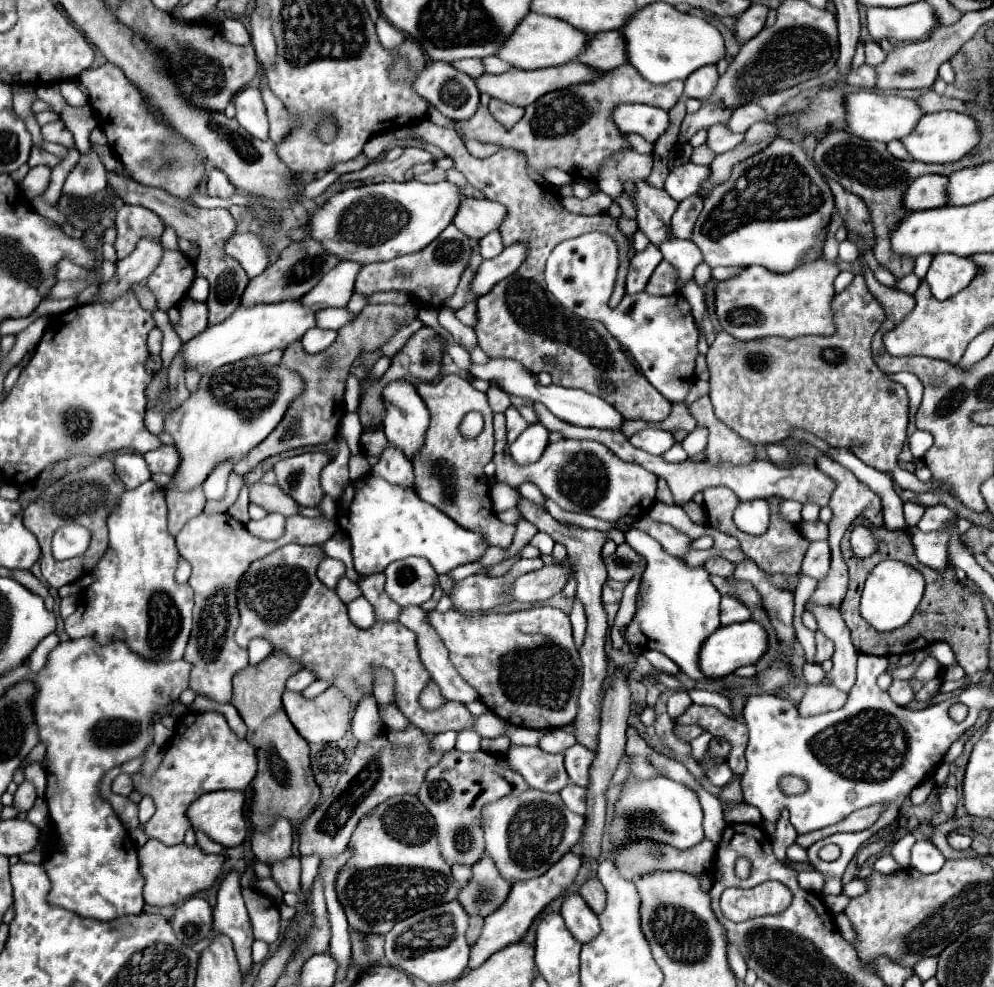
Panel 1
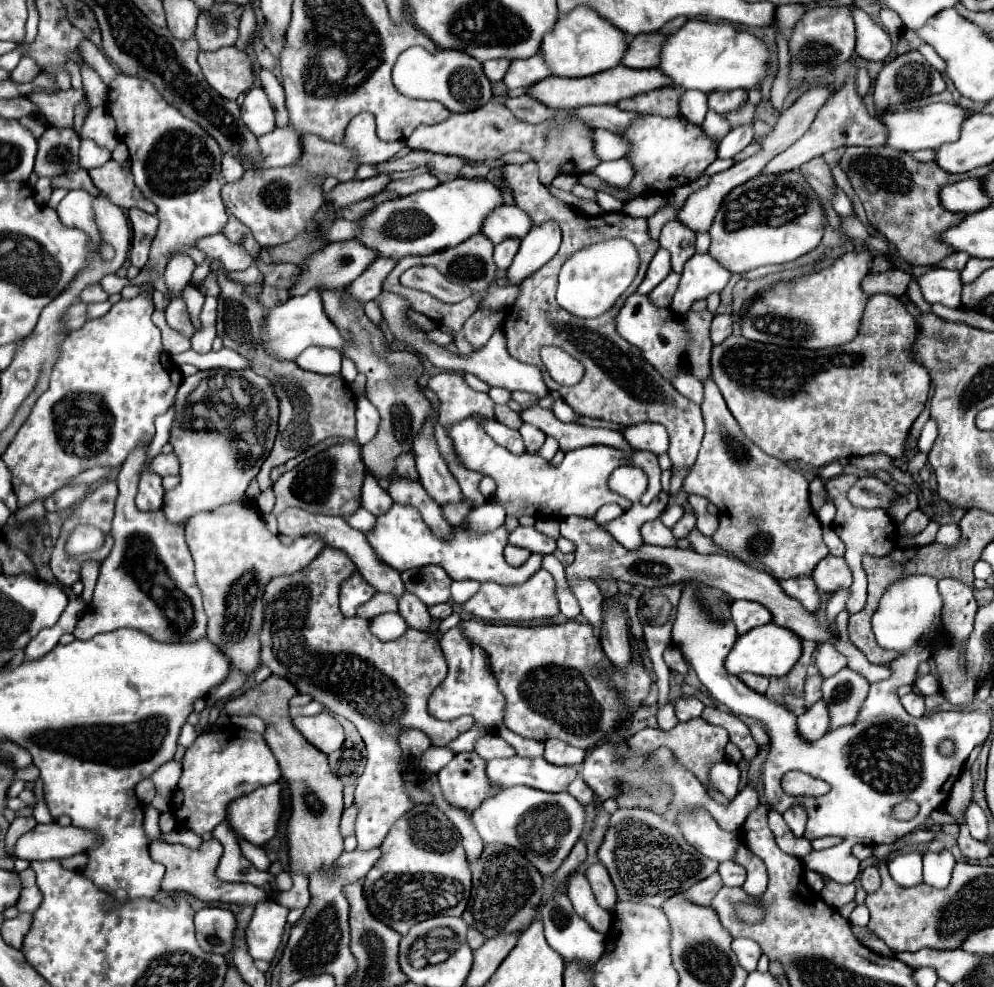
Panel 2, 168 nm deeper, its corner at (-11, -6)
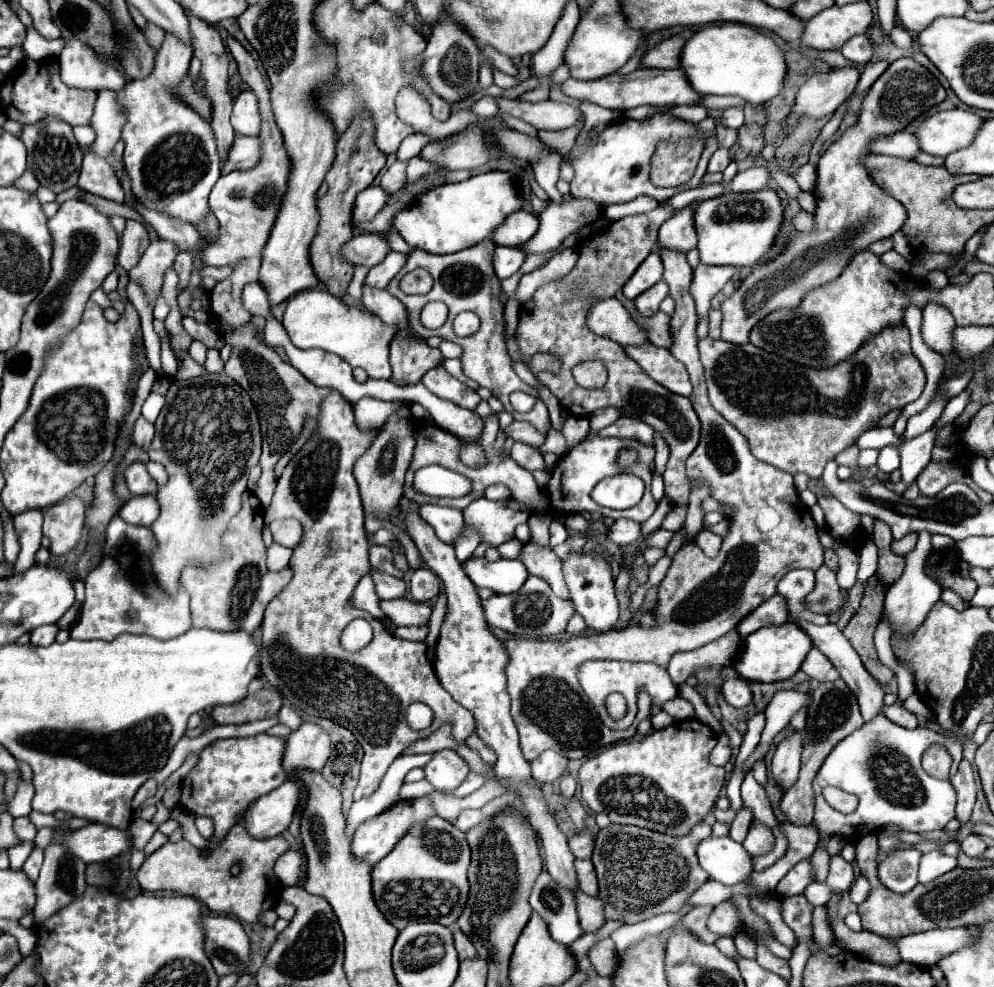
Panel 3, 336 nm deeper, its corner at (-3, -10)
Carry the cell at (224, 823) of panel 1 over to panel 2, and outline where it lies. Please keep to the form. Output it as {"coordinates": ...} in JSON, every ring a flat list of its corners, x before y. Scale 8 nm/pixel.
{"coordinates":[[279,783,259,787,229,805,227,823,253,845,265,845,277,833,283,813,283,787]]}

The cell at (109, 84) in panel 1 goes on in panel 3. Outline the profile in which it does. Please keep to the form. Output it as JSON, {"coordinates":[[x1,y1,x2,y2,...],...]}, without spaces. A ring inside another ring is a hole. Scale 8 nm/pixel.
{"coordinates":[[165,33,153,73,147,79,125,83,125,87,115,93,127,117,121,139,125,143,123,161,131,177,133,195,147,209,181,219,189,225,199,225,209,213,207,197,221,175,221,163,211,125,173,95,175,83,189,71,191,57,191,45,183,43,173,33],[171,135,179,135,179,141,167,141]]}

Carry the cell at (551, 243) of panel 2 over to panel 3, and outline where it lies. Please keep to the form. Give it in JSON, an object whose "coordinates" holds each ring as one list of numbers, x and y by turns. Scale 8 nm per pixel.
{"coordinates":[[571,199,563,205,549,203,549,207,539,215,539,231,519,249,525,255,543,255,553,251,567,235,579,231,587,223,593,223,601,215,603,207,595,207,595,203,587,199]]}

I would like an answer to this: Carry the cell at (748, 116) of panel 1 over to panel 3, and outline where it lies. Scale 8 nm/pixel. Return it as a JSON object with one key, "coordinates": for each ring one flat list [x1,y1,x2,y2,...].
{"coordinates":[[721,147,721,149,717,149,717,151,713,153,707,171,709,171,709,173,713,173,713,171,723,171,729,163,731,163,731,159,729,159,729,149,727,149,727,147]]}

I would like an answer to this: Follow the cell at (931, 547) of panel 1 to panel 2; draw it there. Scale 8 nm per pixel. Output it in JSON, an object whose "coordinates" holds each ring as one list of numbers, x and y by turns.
{"coordinates":[[941,525,935,541,937,541,937,543,943,543,943,545,947,545,947,547,951,547,951,545,957,545,959,535,961,535,959,525]]}

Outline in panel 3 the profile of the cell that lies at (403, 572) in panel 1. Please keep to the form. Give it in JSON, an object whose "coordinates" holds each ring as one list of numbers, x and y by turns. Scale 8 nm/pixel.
{"coordinates":[[417,569,411,575,411,583,409,585,411,585,409,587,411,589,411,597,415,601,421,601,421,603,435,599,439,595,439,589,441,589,439,577,429,569]]}

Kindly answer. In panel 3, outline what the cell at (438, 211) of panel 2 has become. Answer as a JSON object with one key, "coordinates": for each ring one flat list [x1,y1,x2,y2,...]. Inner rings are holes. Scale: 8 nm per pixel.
{"coordinates":[[489,171,475,175,461,183,447,183,425,191,421,201,401,209,393,217,393,229,413,247,433,255,455,253,459,249,473,247,475,243,489,239,497,223,503,223,507,215,521,207,521,197,515,191,515,181,509,173],[495,205,495,215,491,207]]}

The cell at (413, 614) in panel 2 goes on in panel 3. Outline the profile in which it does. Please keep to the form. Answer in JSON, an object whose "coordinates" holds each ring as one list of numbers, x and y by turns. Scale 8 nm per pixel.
{"coordinates":[[371,571,371,577,375,581,375,589,379,599,405,599,407,587,403,579,395,579,391,575,383,575,377,571]]}

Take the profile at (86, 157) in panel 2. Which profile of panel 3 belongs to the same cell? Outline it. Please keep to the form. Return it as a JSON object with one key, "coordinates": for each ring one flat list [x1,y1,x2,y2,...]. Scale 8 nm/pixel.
{"coordinates":[[102,90,98,92,94,113,91,117,91,127,95,129,97,139,95,139,89,147,83,147,83,153,91,151,91,153,95,153,97,157,107,159,107,155,109,155,111,149,115,147,115,143,119,141,119,131,121,131,121,127,123,127,125,121,125,113,123,108,116,101,115,92,111,90]]}

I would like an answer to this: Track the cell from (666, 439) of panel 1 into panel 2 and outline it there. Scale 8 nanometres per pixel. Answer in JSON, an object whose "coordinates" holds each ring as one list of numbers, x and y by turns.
{"coordinates":[[637,423,621,429,621,435,633,449,647,449,661,455,669,449,669,435,659,423]]}

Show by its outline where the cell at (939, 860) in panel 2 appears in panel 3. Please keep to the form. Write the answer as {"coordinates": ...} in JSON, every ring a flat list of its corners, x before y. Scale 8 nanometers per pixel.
{"coordinates":[[929,851,921,857,919,863,919,883,931,883,933,879,941,877,943,873,957,867,955,857,947,857,941,851]]}

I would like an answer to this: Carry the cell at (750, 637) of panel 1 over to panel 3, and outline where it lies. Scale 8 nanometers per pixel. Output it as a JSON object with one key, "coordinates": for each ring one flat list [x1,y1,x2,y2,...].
{"coordinates":[[787,621,781,625,767,625,743,639,743,653,733,663,733,669,737,671,739,677,743,677,747,681,757,681,757,683,783,681,797,673,797,669,801,667,801,663,811,647,813,647,811,639,807,639,807,633,799,631,799,627,795,627,795,623]]}

